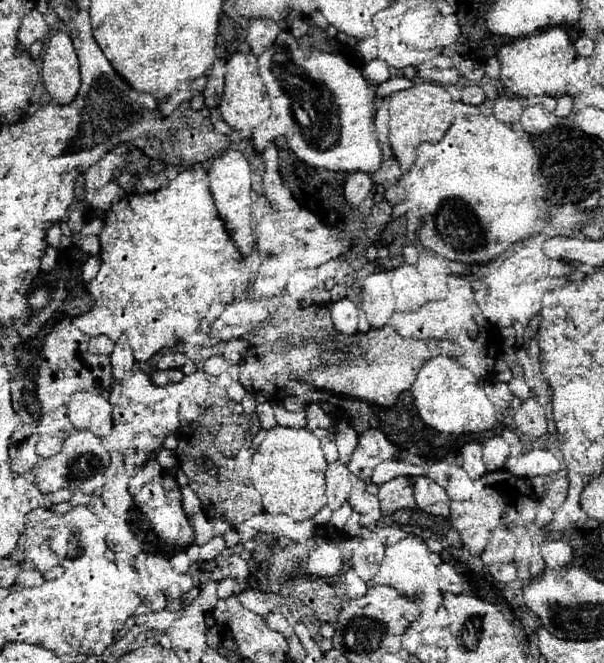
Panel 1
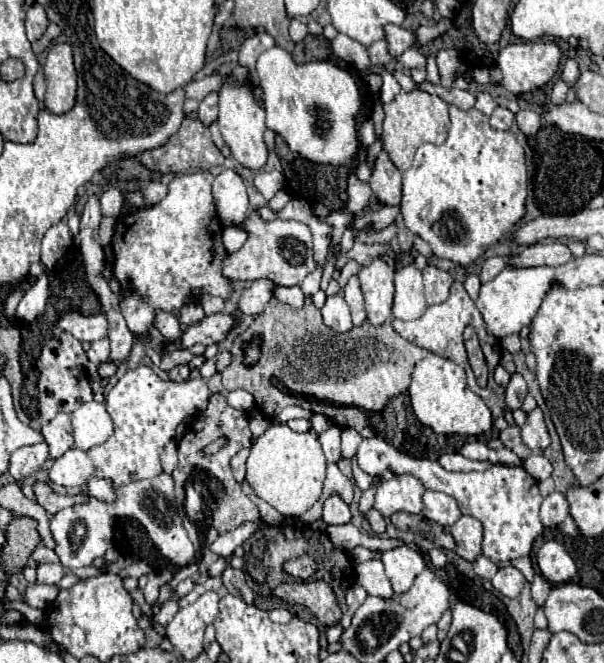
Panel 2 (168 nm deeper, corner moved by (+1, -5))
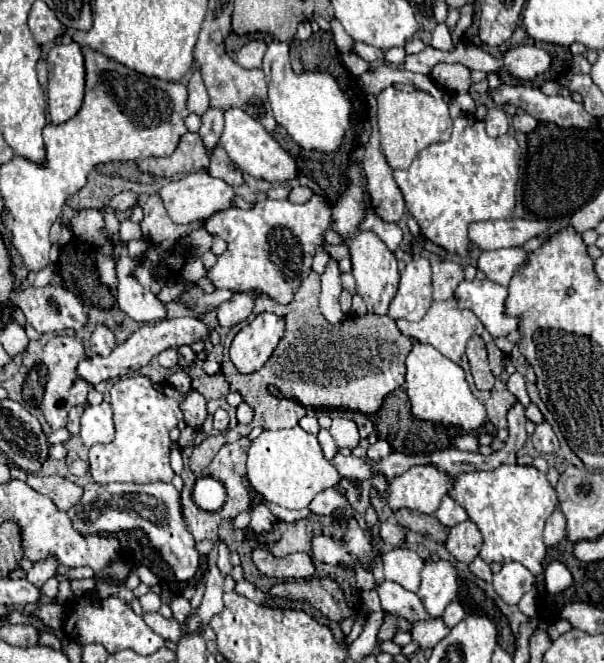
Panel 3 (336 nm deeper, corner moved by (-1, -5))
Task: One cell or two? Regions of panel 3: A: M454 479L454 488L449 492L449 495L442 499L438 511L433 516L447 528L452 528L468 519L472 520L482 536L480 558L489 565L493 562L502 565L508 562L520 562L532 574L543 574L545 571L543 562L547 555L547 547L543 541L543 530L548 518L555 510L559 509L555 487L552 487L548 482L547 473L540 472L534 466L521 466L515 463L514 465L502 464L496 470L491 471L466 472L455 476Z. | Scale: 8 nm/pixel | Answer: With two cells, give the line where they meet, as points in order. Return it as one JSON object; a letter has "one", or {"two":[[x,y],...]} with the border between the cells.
{"A":{"two":[[449,494],[465,511],[468,518]]}}

